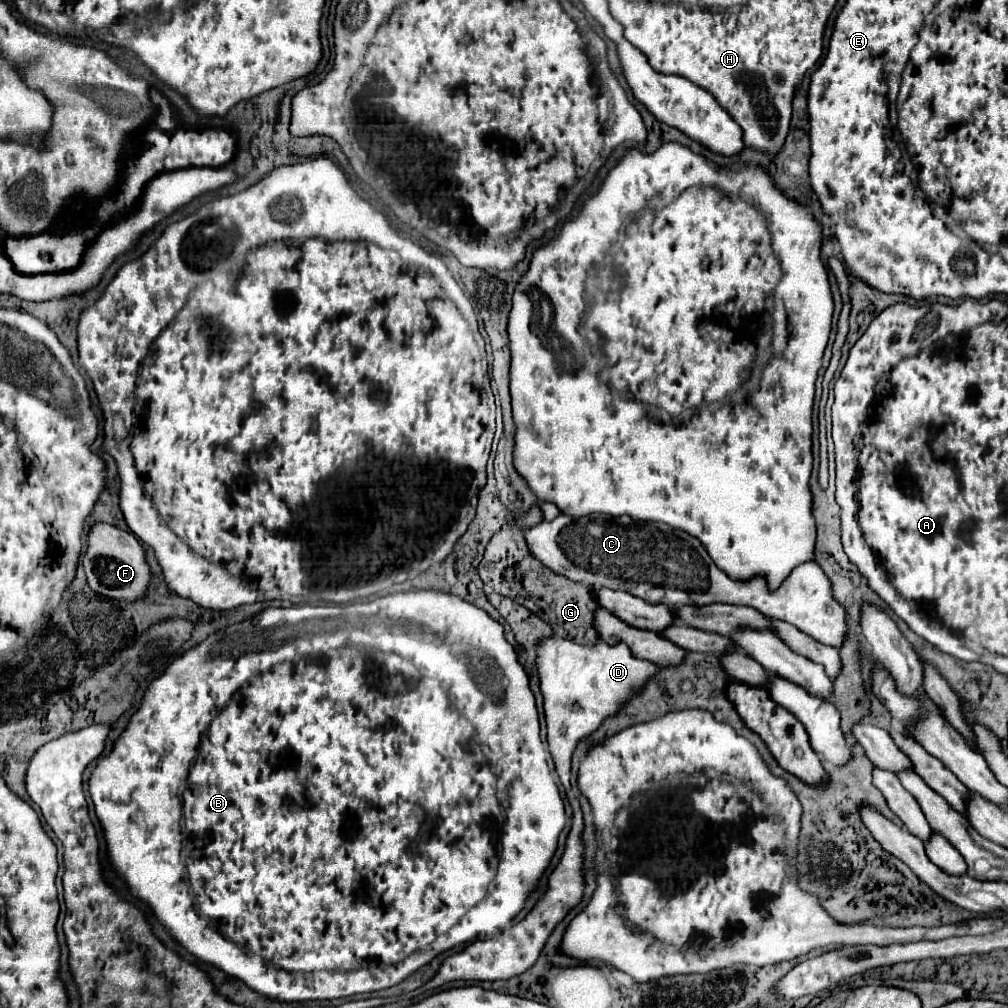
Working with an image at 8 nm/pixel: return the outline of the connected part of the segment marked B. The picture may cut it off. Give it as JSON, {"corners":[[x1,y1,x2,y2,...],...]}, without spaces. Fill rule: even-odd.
{"corners":[[441,591,393,593,393,595,379,597,375,601,369,601,369,603,351,603,351,605,269,607,269,609,261,611,259,615,255,615,253,623,249,623,249,619,247,619,243,623,227,627,225,633,223,631,213,633,203,643,199,643,195,649,189,649,181,657,177,657,165,669,165,673,161,677,151,681,149,689,143,697,141,709,133,715,131,723,127,725,123,735,117,739,113,751,107,757,103,757,97,763,97,767,93,769,93,773,89,777,89,793,95,803,97,817,105,829,105,839,107,839,113,867,129,883,131,893,153,909,153,913,169,929,173,939,177,939,197,959,211,963,233,977,239,977,253,991,267,995,271,999,279,999,279,1001,337,999,337,997,351,997,357,993,387,989,387,987,403,981,407,975,417,971,421,965,429,963,435,955,439,955,459,943,469,943,479,937,489,937,495,931,501,931,523,909,527,893,531,893,535,889,539,877,549,867,549,861,557,849,559,833,563,831,565,821,567,821,559,789,557,789,557,785,551,777,549,765,547,765,547,751,541,743,535,697,533,697,533,691,529,689,529,679,527,679,523,665,517,661,513,647,507,643,507,639,503,635,503,627,497,621,493,621,483,609,475,607,473,603,463,601,449,593,441,593],[347,645,371,647,371,652,359,651,356,647,347,647],[327,647,345,647,345,649,331,649,323,655,311,657,311,653,325,651],[182,791,183,815,187,821,185,864,180,856,185,837,180,826,182,804,179,795,182,794],[499,803,505,805,505,825,501,829,501,859,499,859,499,869,495,875,495,855,497,855,495,837,497,837,497,829,503,821,503,811,501,811],[185,865,187,865,187,883,189,883,191,891,187,891,184,877],[191,893,195,895,195,901,199,903,199,911,205,915,205,919,199,915,195,901,191,901],[264,959,273,961,275,965,281,965,281,969,287,969,287,971,279,971,279,967,264,966]]}

